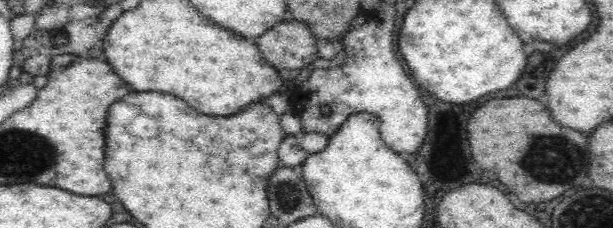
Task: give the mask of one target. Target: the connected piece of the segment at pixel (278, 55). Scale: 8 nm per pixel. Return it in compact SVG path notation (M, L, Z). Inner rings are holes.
M286 18L253 40L263 58L286 73L302 70L318 58L317 38L306 23Z

